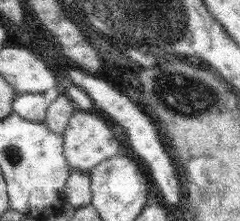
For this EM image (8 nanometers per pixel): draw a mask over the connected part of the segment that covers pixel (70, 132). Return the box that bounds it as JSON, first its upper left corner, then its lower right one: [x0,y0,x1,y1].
[62,110,121,172]

